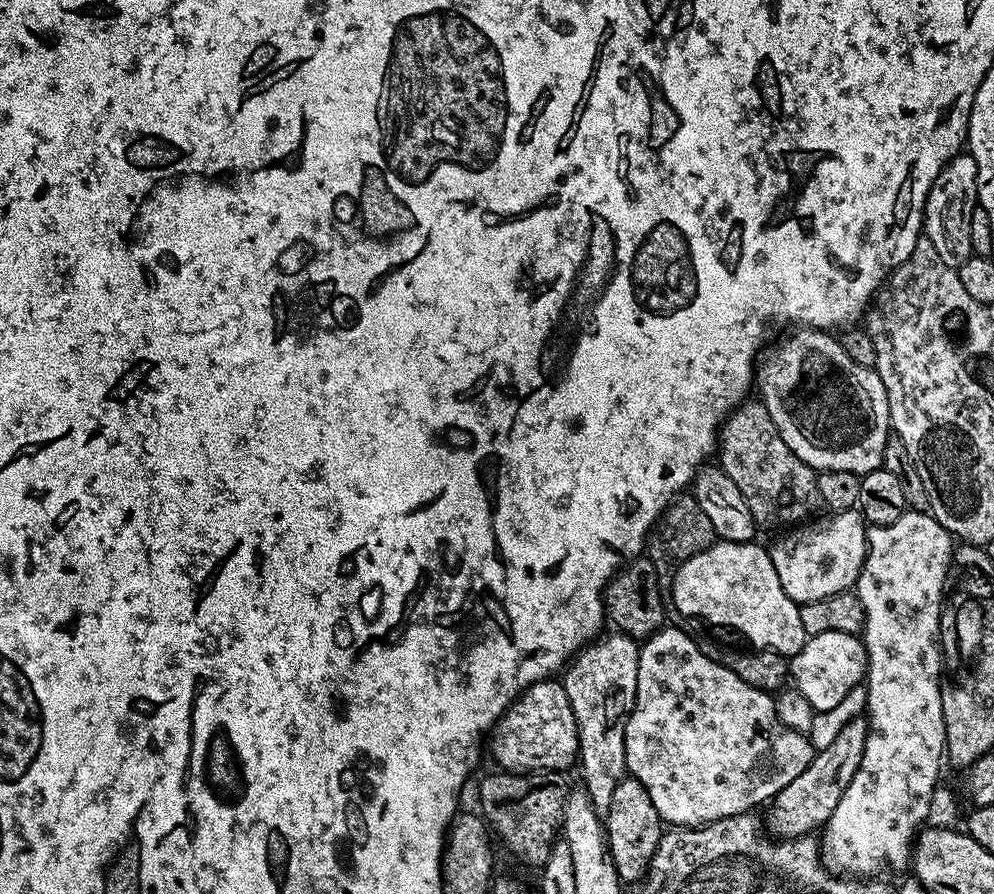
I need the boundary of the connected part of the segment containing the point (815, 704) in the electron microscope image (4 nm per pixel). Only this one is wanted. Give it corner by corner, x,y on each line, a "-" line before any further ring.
842,631
810,636
802,650
789,659
789,671
794,686
816,712
829,712
854,686
867,677
868,656
863,639
859,635

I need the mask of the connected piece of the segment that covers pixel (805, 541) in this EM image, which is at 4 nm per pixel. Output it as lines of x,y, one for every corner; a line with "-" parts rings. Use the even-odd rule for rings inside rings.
855,507
844,512
833,511
825,520
812,523
804,522
785,531
785,536
770,548
774,570
778,570
778,582
782,582
782,590
786,590
786,594
798,605
818,602
818,598
830,598
839,592
849,591
860,577
865,554
868,552
866,521

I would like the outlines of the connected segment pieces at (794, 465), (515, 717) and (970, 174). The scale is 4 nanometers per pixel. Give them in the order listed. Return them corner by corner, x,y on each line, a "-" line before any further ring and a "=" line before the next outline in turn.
762,402
755,403
741,404
724,421
718,433
718,457
720,456
718,466
730,478
730,482
734,482
734,486
738,486
738,490
742,490
742,498
746,498
746,506
750,506
750,514
761,529
780,527
783,529
785,526
799,525
811,517
808,516
811,512
822,508
817,480
818,473
815,468
802,462
802,458
798,458
798,454
794,454
794,450
790,450
790,446
786,446
786,442
782,442
782,434
778,434
766,406
=
549,678
531,684
526,691
504,712
496,727
491,729
492,756
499,767
506,772
531,774
533,772
564,772
577,763
580,754
580,738
578,726
574,718
574,710
570,706
570,698
566,698
566,690
559,679
=
957,154
950,163
944,165
944,169
934,178
934,186
930,186
930,194
924,203
924,227
923,235
930,242
934,242
934,250
946,266
959,269
962,262
966,262
973,255
970,242
971,212
978,205
976,199
976,179
978,178
978,166
970,154

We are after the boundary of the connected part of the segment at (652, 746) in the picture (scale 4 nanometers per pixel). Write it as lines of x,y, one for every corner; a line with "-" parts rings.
665,626
640,644
638,690
632,713
626,722
627,775
642,782
642,786
646,786
646,794
650,794
650,802
654,802
654,810
658,810
661,821
665,825
678,828
699,828
701,824
709,824
743,812
752,812
755,804
762,803
763,805
771,801
772,797
778,795
782,789
790,786
790,782
794,782
794,778
798,778
798,774
802,774
802,770
810,766
813,755
814,749
807,735
790,730
778,718
776,701
769,693
758,690
754,686
746,686
746,682
742,682
742,678
738,678
738,674
731,672
725,664
720,663
719,659
706,658
706,654
702,654
702,650
696,645
695,639
691,635
688,637
682,629

